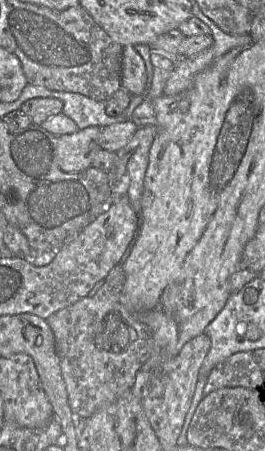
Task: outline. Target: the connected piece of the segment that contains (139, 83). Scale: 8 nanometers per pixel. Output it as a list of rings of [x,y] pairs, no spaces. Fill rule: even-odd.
[[[123,46],[121,85],[131,95],[147,96],[146,66],[134,46]]]

